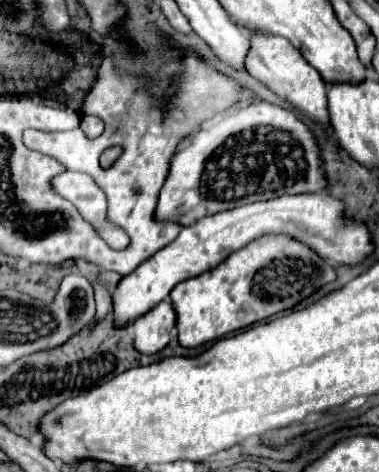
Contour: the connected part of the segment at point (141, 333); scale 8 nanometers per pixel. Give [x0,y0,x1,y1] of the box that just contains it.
[132,301,176,353]

